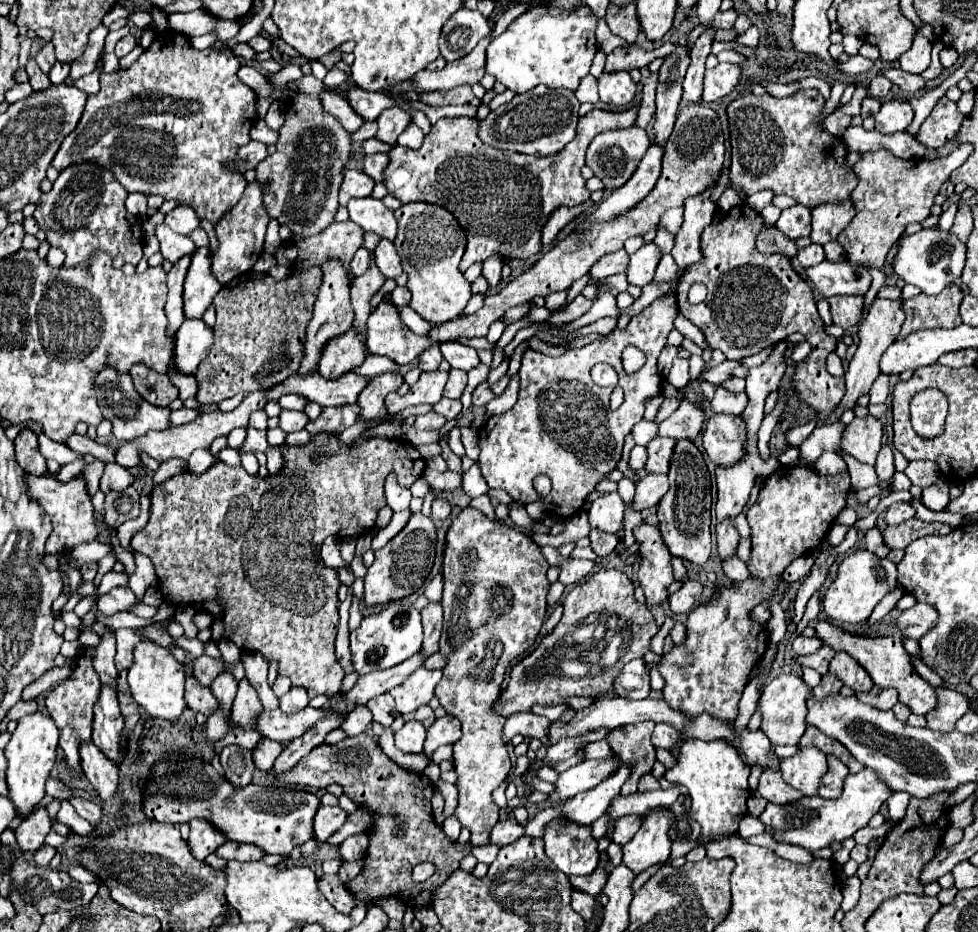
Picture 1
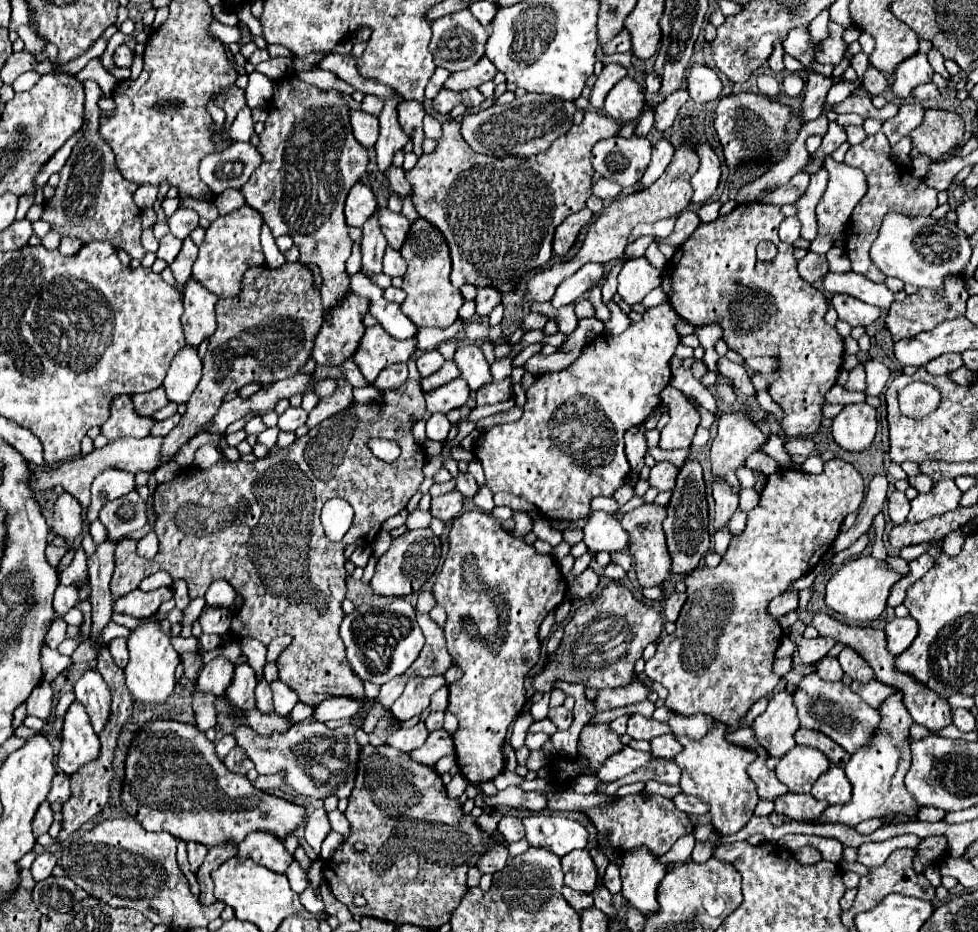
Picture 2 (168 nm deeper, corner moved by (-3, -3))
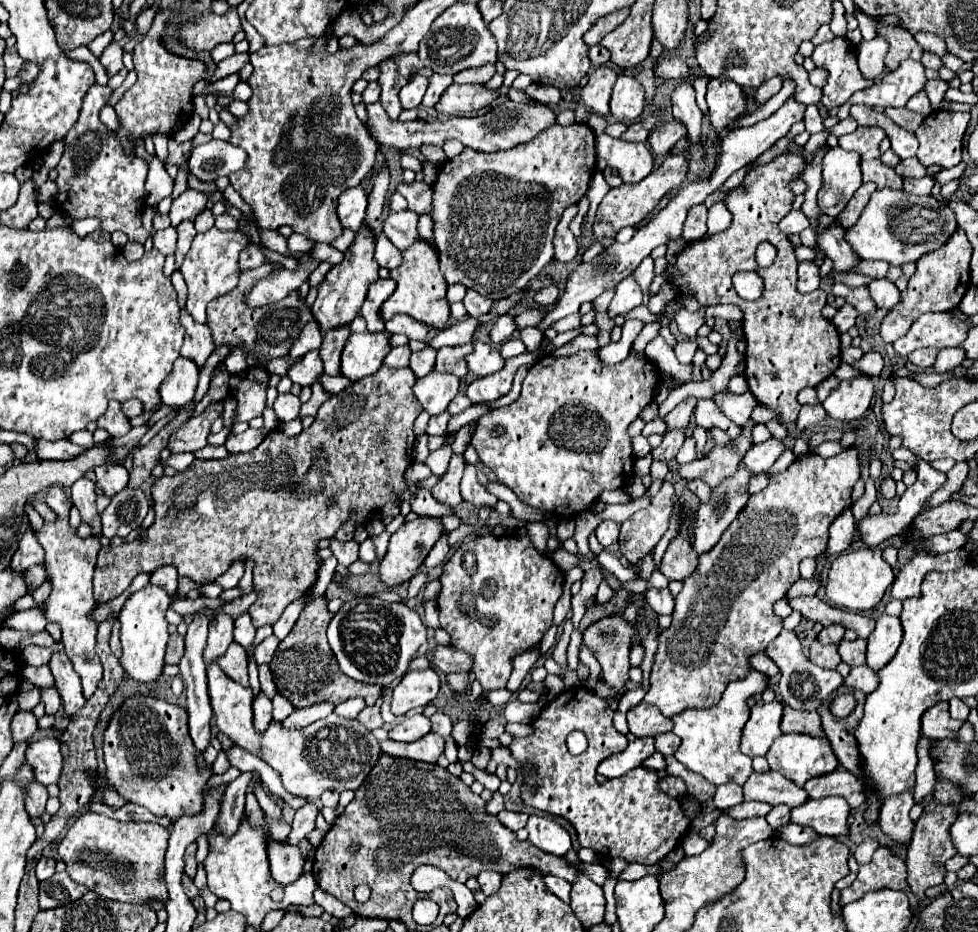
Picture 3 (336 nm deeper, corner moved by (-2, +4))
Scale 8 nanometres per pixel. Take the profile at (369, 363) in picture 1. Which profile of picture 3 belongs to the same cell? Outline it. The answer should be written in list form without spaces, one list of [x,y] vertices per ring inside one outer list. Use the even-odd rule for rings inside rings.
[[[310,350],[302,362],[294,364],[290,370],[288,370],[288,376],[294,384],[300,384],[300,386],[312,386],[314,380],[318,378],[318,374],[322,374],[322,360],[320,360],[320,354],[318,350]]]

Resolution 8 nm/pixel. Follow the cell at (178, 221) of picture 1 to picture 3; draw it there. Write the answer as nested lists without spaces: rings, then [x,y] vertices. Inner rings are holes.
[[[192,188],[184,190],[172,202],[172,208],[170,208],[172,226],[178,226],[178,222],[182,222],[182,220],[194,220],[206,208],[206,202],[208,202],[208,196],[206,194],[196,192]]]

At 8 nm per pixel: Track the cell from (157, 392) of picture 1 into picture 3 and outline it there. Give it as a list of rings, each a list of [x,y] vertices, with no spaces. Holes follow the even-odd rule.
[[[126,400],[126,402],[122,402],[122,412],[124,412],[128,418],[140,416],[140,414],[142,414],[142,404],[140,404],[140,400]]]

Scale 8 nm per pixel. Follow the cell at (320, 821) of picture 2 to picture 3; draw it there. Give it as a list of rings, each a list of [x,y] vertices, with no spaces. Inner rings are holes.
[[[306,802],[302,808],[298,808],[296,816],[294,816],[294,822],[292,822],[292,830],[290,830],[288,838],[284,840],[284,844],[296,846],[300,840],[304,840],[306,834],[314,830],[316,814],[318,814],[318,808],[312,802]]]

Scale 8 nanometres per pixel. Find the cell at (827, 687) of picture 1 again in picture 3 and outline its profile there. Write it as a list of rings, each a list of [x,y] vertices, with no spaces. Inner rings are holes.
[[[812,640],[812,644],[810,644],[810,662],[814,662],[816,666],[834,670],[842,660],[840,660],[840,654],[838,654],[836,644],[824,646],[818,640]]]

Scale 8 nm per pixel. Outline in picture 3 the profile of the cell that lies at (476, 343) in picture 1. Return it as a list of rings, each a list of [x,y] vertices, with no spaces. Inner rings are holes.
[[[388,332],[350,334],[342,352],[340,374],[356,382],[378,372],[378,368],[382,366],[382,360],[390,352],[388,340],[390,340]]]

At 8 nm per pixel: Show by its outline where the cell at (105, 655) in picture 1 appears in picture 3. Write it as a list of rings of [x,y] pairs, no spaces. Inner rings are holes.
[[[80,478],[80,482],[74,482],[74,486],[70,486],[72,490],[72,504],[80,510],[82,520],[92,524],[94,534],[102,532],[102,524],[100,524],[100,516],[96,514],[96,492],[94,492],[94,482],[88,478]]]

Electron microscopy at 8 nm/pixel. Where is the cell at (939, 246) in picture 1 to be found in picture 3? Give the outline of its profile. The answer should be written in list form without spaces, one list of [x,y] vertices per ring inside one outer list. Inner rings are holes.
[[[882,188],[872,192],[860,218],[846,230],[844,238],[862,260],[886,260],[894,266],[902,266],[940,248],[956,228],[954,212],[948,206],[938,204],[932,196],[916,196],[902,190]]]

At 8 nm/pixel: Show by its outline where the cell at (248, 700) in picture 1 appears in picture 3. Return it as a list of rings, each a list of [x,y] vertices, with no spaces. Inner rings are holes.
[[[232,642],[232,646],[228,646],[226,654],[222,658],[218,658],[218,664],[228,678],[232,678],[234,682],[238,682],[242,686],[248,686],[248,658],[246,658],[246,652],[242,646]]]

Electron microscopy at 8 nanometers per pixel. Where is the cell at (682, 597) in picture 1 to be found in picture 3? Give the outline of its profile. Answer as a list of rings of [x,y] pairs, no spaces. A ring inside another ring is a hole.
[[[648,588],[644,592],[644,600],[656,614],[672,614],[672,610],[674,610],[674,598],[668,588],[664,588],[664,590]]]

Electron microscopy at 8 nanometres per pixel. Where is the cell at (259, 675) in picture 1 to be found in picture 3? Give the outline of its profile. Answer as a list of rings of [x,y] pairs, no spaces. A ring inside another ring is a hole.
[[[260,694],[254,700],[254,728],[258,730],[258,734],[262,734],[262,730],[266,730],[270,722],[272,722],[272,702],[270,698]]]

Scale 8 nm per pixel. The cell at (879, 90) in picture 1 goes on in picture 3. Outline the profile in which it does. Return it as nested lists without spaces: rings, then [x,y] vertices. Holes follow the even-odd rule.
[[[876,36],[858,46],[858,66],[864,78],[876,80],[884,72],[886,52],[888,52],[888,42],[882,36]]]

